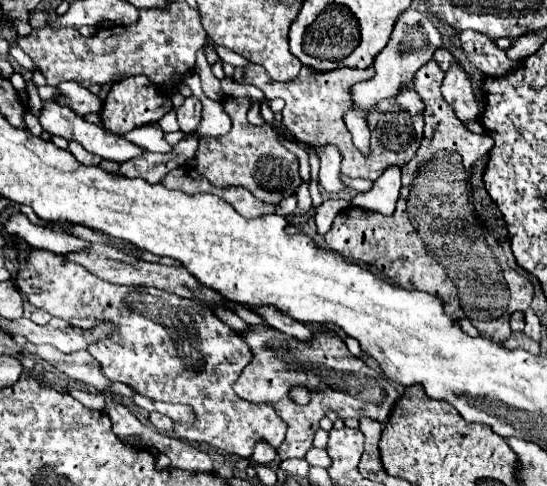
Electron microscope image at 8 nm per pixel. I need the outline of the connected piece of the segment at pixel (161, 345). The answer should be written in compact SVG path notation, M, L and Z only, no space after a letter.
M32 250L28 264L20 266L18 288L28 298L30 304L40 306L52 316L58 316L72 326L80 326L84 330L94 328L102 320L110 320L116 328L110 338L100 340L96 346L90 346L88 352L102 364L102 370L108 380L124 382L134 392L162 402L182 402L190 404L196 410L196 426L176 424L176 434L190 442L208 442L214 448L220 448L234 456L252 456L254 446L258 442L266 442L270 446L280 446L286 434L284 422L278 418L270 404L252 404L234 394L234 382L238 380L242 368L252 360L252 354L246 342L228 328L216 314L206 308L206 304L198 304L198 300L182 298L166 290L150 288L150 286L114 286L104 280L98 280L94 274L84 270L78 264L64 262L60 256L52 252Z

